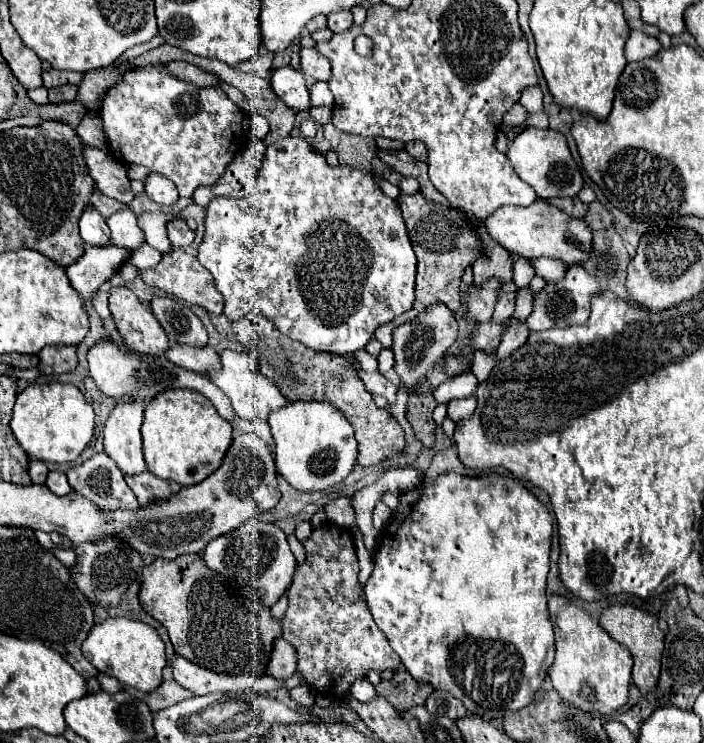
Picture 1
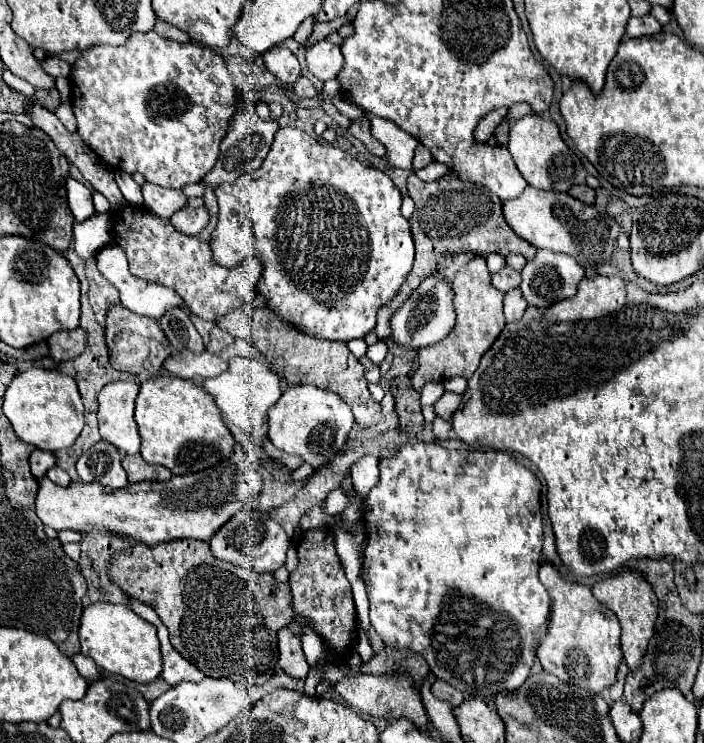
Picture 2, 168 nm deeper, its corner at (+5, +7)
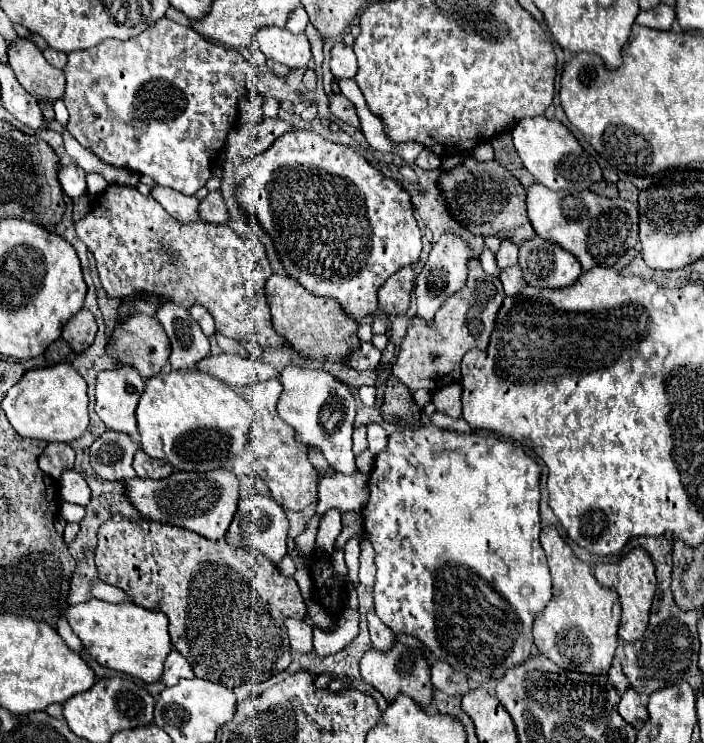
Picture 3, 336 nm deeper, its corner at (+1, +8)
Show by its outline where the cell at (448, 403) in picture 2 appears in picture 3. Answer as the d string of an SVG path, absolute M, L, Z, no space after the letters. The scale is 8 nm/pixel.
M449 384L433 392L431 402L437 406L439 412L445 412L453 418L461 416L461 384Z

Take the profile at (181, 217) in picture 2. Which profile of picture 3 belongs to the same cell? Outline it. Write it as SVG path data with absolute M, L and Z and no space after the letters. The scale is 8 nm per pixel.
M221 190L209 192L207 198L201 200L199 214L201 214L201 220L203 220L203 222L223 224L223 222L229 220L229 210L227 210L227 206L225 206L225 200L223 200Z

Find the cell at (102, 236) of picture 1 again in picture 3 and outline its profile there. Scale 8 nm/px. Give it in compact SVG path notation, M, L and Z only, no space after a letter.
M69 164L69 166L61 166L59 172L57 172L57 178L61 182L61 188L65 190L65 194L69 198L79 198L87 192L87 186L85 186L85 172L83 168L75 166L75 164Z

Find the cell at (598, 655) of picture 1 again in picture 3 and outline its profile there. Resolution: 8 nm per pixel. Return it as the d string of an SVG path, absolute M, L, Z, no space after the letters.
M543 526L541 546L547 554L553 576L553 596L543 614L539 614L533 622L533 642L537 650L565 670L579 670L587 674L607 672L615 656L617 626L621 620L617 592L597 582L593 570L573 554L569 544L561 538L557 526Z

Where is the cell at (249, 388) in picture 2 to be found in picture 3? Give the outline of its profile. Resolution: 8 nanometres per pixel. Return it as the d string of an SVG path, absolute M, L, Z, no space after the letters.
M271 378L263 384L237 388L237 392L249 402L253 413L253 422L251 422L249 440L247 440L245 450L253 460L255 472L269 486L275 502L281 504L283 508L295 510L295 512L317 502L317 486L315 486L317 470L309 462L311 446L303 446L303 442L295 442L295 430L291 430L291 426L281 422L281 418L277 416L277 410L275 410L275 404L281 394L281 382L277 378Z

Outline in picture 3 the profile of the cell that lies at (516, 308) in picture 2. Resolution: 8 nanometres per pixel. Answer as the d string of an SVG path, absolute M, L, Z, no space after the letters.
M517 264L499 272L499 278L501 278L501 284L505 288L505 294L509 294L509 296L517 296L527 286L527 282L523 280L523 272Z

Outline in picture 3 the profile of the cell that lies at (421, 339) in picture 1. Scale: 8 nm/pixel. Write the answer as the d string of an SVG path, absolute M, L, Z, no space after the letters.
M445 232L431 248L427 264L423 266L423 270L417 276L417 288L415 288L415 296L417 296L417 314L431 322L433 314L437 312L437 308L443 304L443 300L455 292L459 292L465 286L465 278L467 278L467 262L471 258L479 258L473 248L463 242L457 234Z

